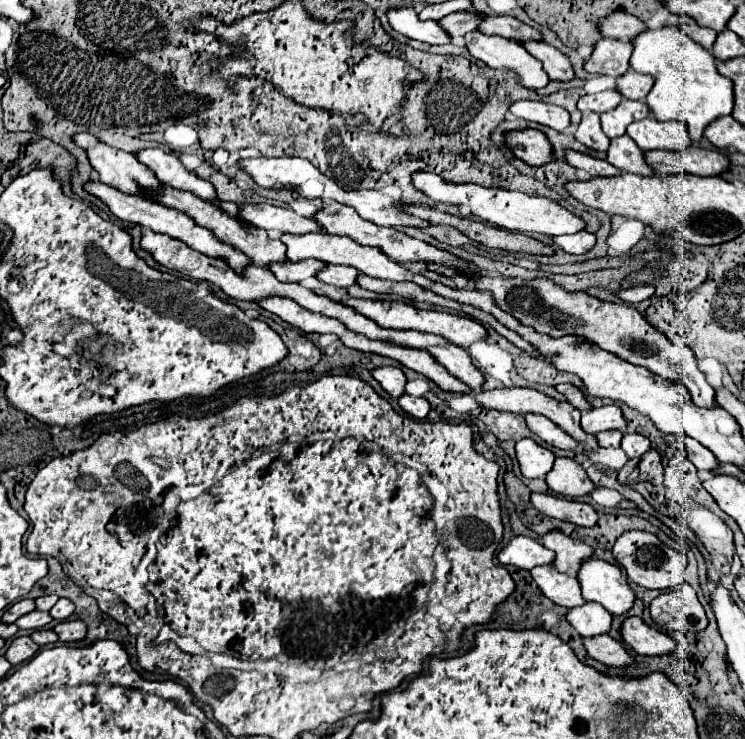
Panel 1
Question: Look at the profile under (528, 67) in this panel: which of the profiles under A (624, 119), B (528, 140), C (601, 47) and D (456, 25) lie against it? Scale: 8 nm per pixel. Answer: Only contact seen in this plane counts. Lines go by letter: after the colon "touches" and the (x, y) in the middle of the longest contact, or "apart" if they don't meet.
A: apart
B: apart
C: apart
D: touches (468, 31)

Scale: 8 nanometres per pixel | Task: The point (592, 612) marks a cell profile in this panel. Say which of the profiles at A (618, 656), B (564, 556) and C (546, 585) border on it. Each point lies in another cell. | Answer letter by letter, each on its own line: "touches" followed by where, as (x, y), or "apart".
A: touches (594, 635)
B: apart
C: touches (576, 605)

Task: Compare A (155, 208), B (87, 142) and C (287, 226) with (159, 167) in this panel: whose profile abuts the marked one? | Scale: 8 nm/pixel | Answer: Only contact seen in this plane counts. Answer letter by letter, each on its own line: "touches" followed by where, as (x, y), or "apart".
A: apart
B: touches (149, 168)
C: touches (238, 211)

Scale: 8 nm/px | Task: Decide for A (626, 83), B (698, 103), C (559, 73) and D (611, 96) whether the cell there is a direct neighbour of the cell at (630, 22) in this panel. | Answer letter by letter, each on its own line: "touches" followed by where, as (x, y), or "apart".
A: apart
B: touches (638, 34)
C: apart
D: apart

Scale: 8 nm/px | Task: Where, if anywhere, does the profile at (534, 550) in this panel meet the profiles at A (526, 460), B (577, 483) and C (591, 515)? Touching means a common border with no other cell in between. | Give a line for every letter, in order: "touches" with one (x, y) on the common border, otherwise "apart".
A: apart
B: apart
C: apart

